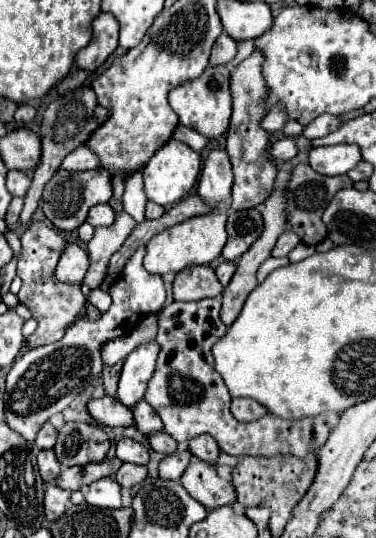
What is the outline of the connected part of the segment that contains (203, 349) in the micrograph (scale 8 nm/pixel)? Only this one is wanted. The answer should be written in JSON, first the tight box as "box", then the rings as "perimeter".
{"box":[144,297,340,459],"perimeter":[[[220,297],[200,299],[192,303],[174,301],[162,309],[156,335],[156,341],[162,349],[158,355],[156,371],[148,381],[144,399],[160,415],[164,431],[178,443],[208,433],[216,439],[222,451],[234,457],[296,455],[304,459],[308,453],[316,453],[328,439],[328,433],[338,425],[340,413],[326,411],[298,421],[286,421],[272,413],[266,413],[266,417],[252,423],[240,423],[234,419],[234,415],[230,413],[232,397],[220,373],[216,373],[212,361],[212,345],[216,345],[216,341],[220,341],[224,335],[226,325],[220,321]]]}

